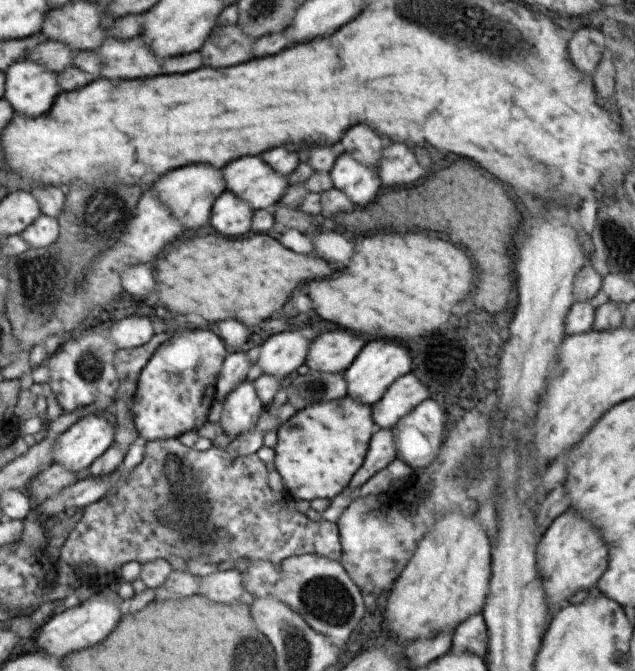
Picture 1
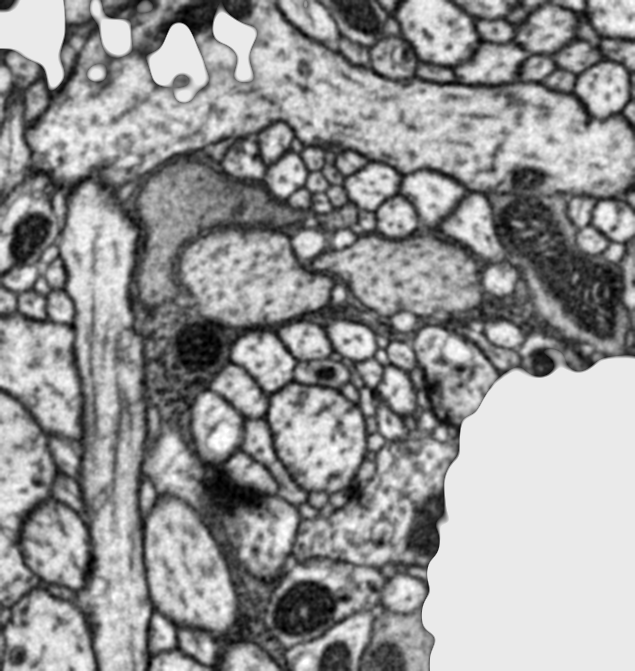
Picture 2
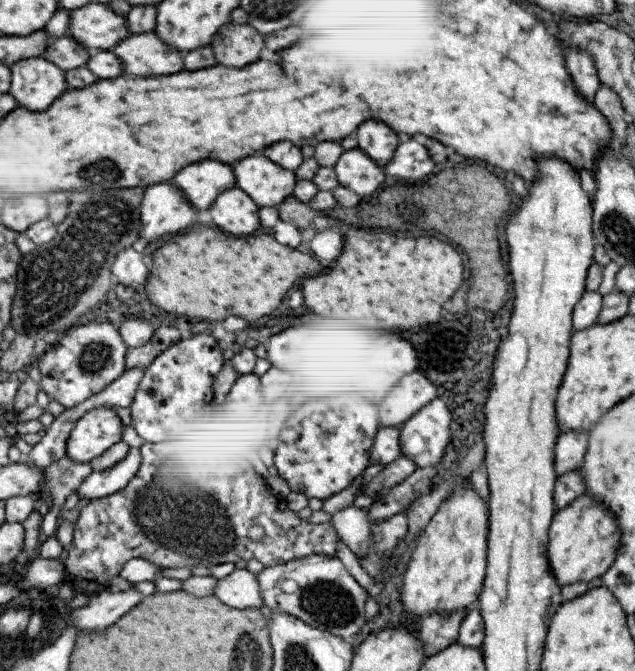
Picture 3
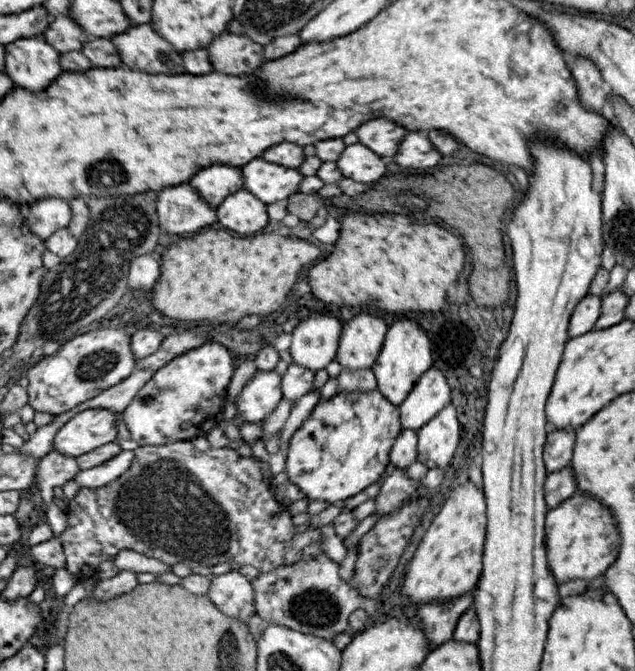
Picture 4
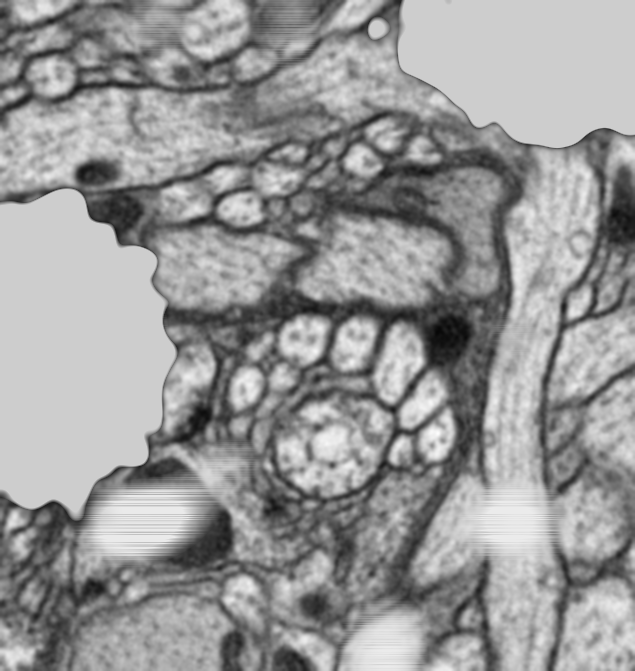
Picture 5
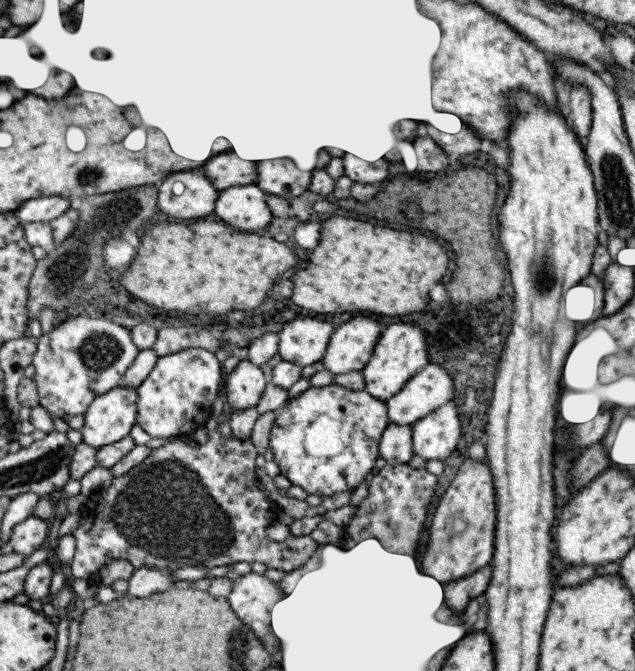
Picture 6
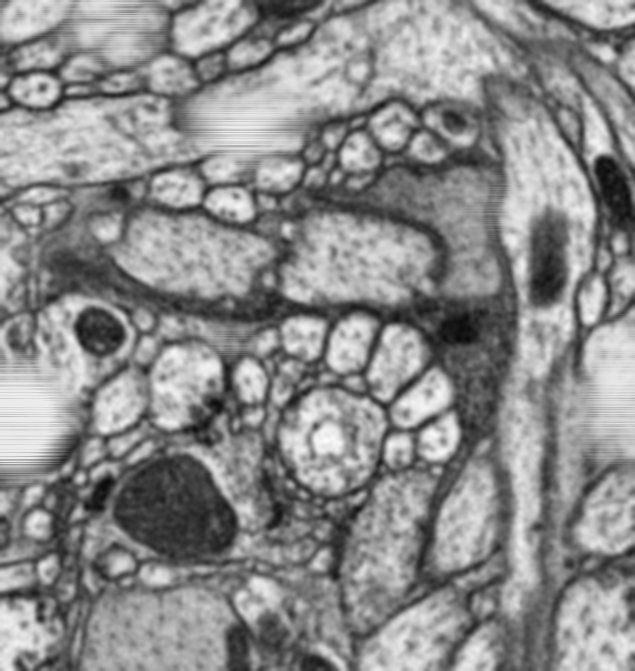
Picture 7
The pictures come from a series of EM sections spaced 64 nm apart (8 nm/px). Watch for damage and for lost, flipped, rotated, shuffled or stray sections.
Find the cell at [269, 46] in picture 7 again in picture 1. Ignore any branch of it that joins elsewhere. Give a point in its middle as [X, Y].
[225, 46]

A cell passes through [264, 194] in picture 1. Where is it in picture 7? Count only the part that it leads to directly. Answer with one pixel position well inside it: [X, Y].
[279, 174]

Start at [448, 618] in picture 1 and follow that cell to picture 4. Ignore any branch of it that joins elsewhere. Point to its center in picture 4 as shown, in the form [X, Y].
[448, 561]

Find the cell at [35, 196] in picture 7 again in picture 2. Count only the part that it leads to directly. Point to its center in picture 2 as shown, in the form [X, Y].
[613, 218]

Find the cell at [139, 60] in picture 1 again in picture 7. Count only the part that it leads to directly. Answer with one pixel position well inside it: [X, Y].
[170, 75]

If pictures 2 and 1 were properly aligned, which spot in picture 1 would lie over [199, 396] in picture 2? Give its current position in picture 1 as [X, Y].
[440, 404]

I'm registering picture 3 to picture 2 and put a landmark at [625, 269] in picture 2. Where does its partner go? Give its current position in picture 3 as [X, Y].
[9, 260]

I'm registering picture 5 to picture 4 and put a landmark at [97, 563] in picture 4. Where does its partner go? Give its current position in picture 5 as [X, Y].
[102, 581]

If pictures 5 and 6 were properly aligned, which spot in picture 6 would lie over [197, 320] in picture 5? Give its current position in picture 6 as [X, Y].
[199, 324]

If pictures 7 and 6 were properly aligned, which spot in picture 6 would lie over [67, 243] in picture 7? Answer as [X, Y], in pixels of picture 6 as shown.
[75, 266]

